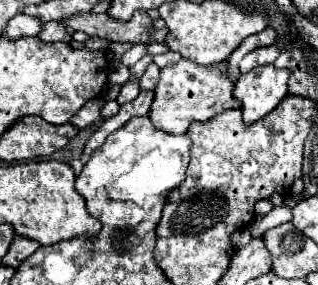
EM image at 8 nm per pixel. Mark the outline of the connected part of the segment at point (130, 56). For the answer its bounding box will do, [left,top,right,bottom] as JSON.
[121,44,147,68]

